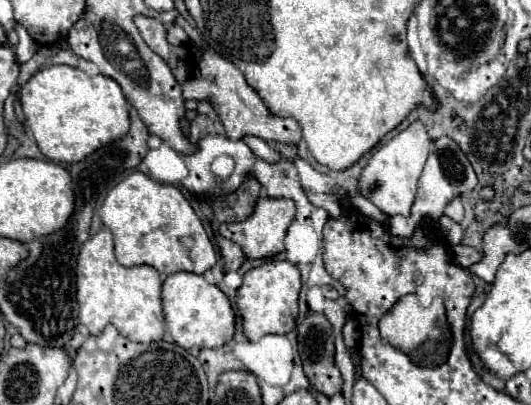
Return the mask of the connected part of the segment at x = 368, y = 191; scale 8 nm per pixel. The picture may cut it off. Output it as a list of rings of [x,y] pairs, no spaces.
[[[420,121],[412,123],[408,129],[404,129],[400,135],[390,139],[372,155],[368,167],[362,171],[362,177],[358,181],[358,191],[364,197],[368,197],[388,217],[394,217],[394,215],[408,217],[412,203],[416,199],[416,185],[422,175],[424,163],[428,159],[430,145],[432,141],[428,139],[424,125]]]

